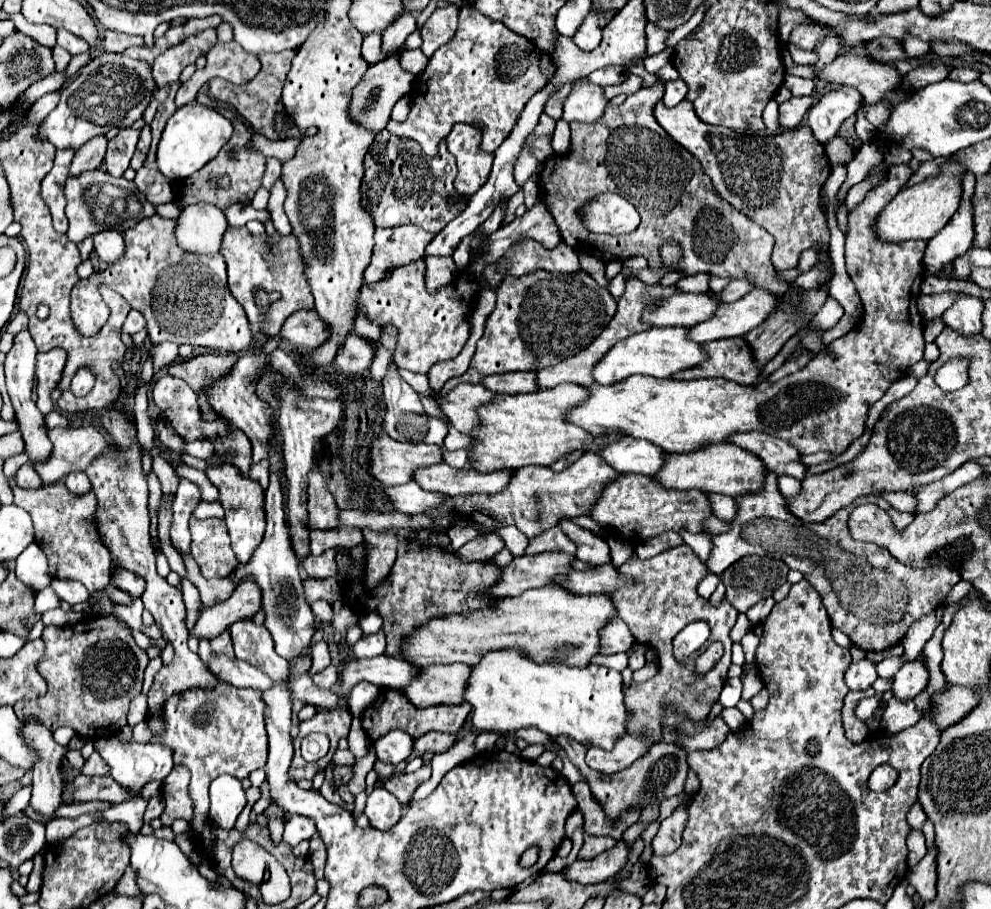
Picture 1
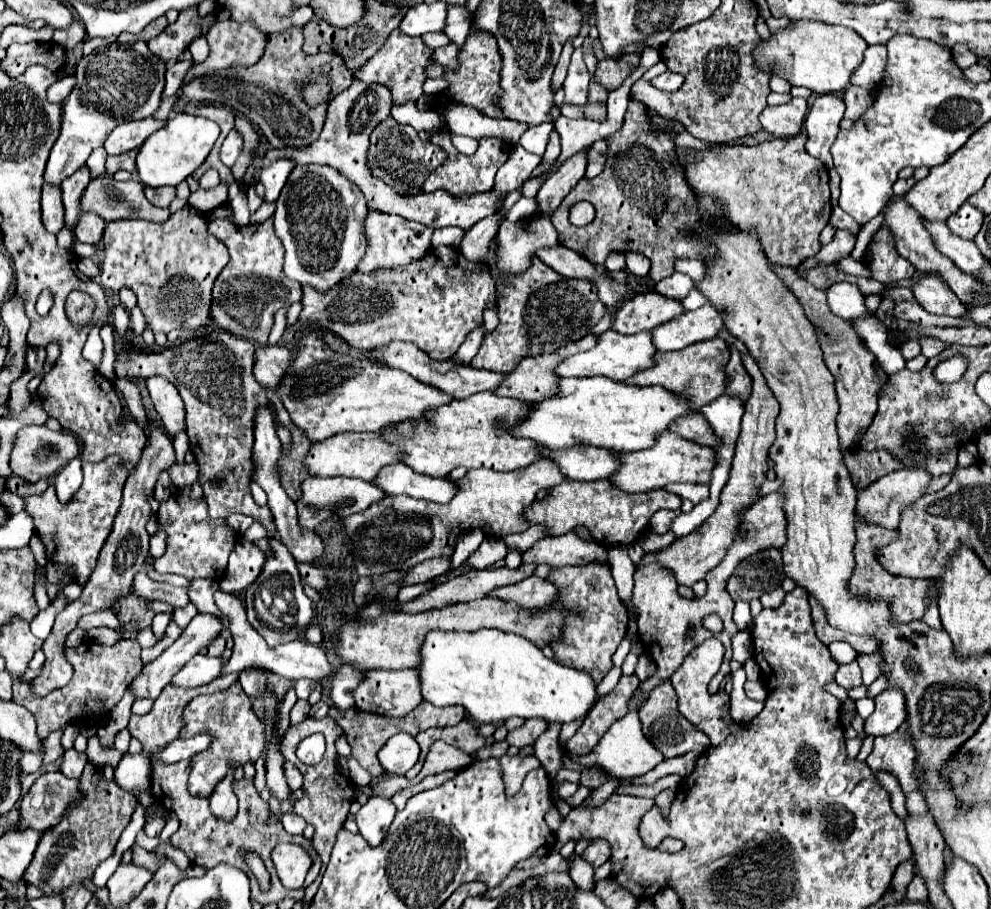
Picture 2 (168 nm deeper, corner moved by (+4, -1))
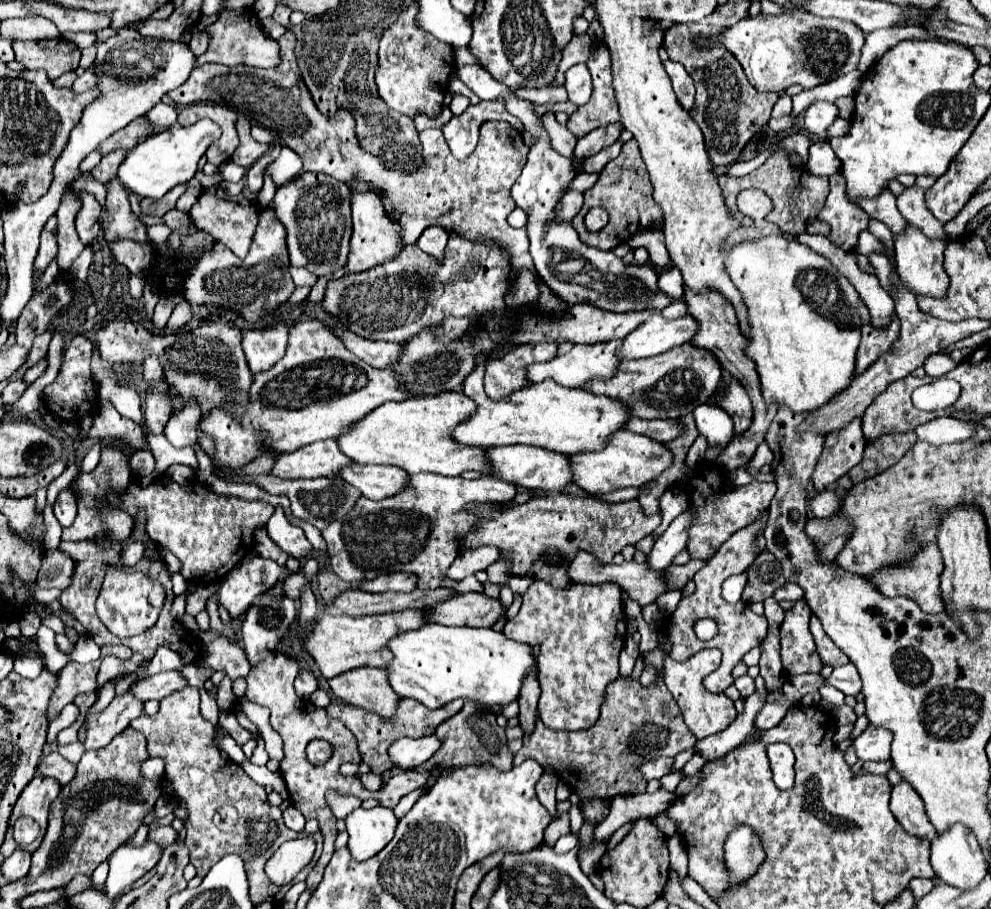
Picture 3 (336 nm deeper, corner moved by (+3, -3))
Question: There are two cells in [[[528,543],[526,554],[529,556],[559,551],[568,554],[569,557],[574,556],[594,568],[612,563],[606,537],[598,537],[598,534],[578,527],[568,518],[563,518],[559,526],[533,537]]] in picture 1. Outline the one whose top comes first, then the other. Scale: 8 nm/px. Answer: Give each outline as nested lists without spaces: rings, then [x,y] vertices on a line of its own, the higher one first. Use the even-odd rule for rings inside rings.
[[[563,518],[558,527],[575,543],[577,552],[574,557],[579,561],[594,568],[612,563],[609,544],[606,543],[605,536],[598,537],[598,534],[578,527],[568,518]]]
[[[558,526],[544,531],[544,533],[537,535],[537,537],[533,537],[533,539],[528,540],[528,543],[526,554],[529,556],[559,551],[562,554],[568,554],[569,557],[572,557],[577,552],[575,543]]]

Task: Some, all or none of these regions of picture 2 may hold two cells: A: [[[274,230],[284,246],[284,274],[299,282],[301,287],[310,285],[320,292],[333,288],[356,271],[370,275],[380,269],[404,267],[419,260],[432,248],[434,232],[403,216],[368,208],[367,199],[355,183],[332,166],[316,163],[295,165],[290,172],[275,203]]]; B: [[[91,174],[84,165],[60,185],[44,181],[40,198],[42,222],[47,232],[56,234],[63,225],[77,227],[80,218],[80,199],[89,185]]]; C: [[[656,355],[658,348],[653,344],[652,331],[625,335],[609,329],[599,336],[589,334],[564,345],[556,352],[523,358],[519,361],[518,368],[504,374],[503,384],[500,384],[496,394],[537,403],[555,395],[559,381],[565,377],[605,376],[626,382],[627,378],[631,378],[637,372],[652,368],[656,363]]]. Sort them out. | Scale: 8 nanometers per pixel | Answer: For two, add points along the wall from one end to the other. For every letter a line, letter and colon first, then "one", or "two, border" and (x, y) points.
A: two, border (370, 209), (363, 220), (366, 246), (356, 267), (357, 270)
B: two, border (60, 185), (62, 205), (64, 224)
C: two, border (599, 336), (596, 343), (589, 349), (567, 356), (554, 368), (554, 371), (562, 377)

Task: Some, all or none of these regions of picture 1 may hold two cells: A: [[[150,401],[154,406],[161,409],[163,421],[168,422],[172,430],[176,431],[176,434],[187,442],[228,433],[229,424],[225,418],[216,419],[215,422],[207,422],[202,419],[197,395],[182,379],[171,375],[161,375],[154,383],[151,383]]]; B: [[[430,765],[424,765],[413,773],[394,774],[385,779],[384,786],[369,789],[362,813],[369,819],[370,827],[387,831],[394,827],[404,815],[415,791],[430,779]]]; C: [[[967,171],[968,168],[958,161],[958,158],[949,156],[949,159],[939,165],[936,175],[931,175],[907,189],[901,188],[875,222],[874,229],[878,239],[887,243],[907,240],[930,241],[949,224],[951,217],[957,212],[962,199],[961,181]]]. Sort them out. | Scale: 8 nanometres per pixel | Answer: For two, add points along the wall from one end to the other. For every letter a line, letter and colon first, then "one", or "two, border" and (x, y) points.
A: one
B: two, border (384, 785), (394, 797), (404, 809)
C: one

